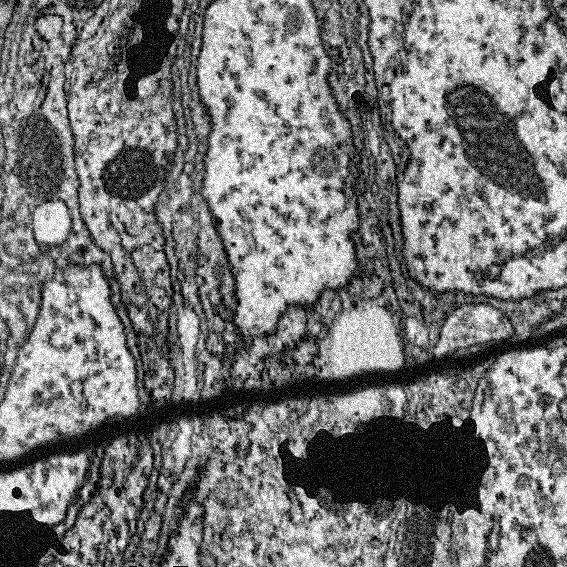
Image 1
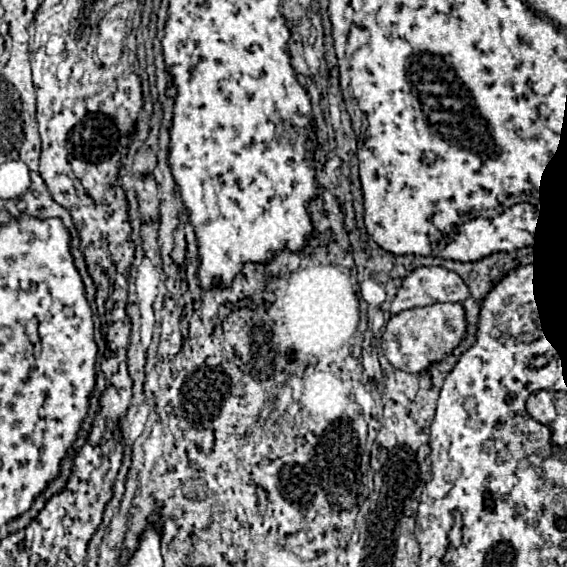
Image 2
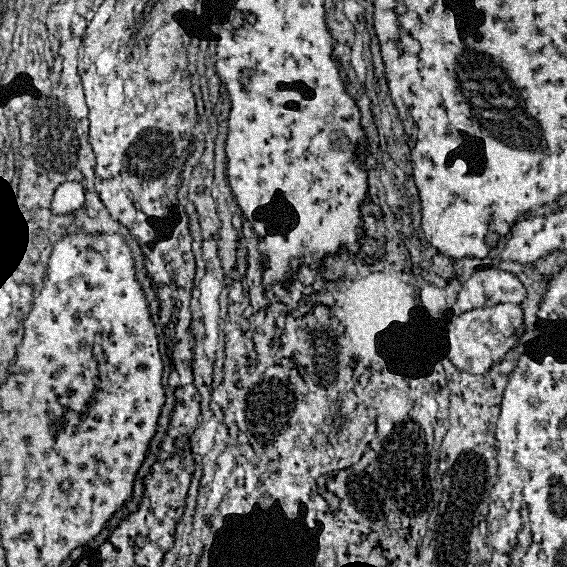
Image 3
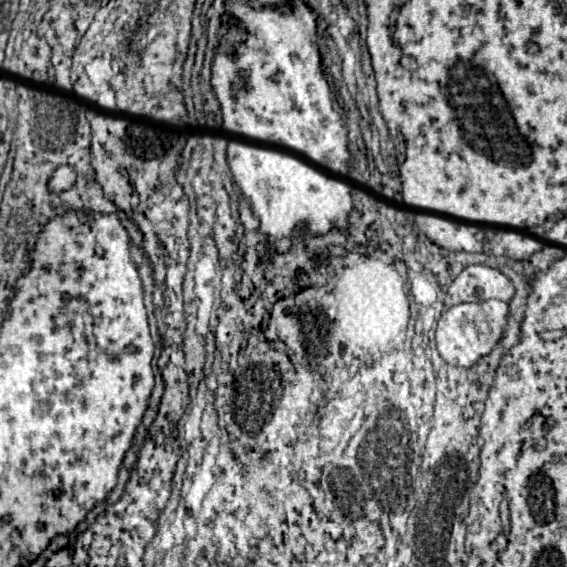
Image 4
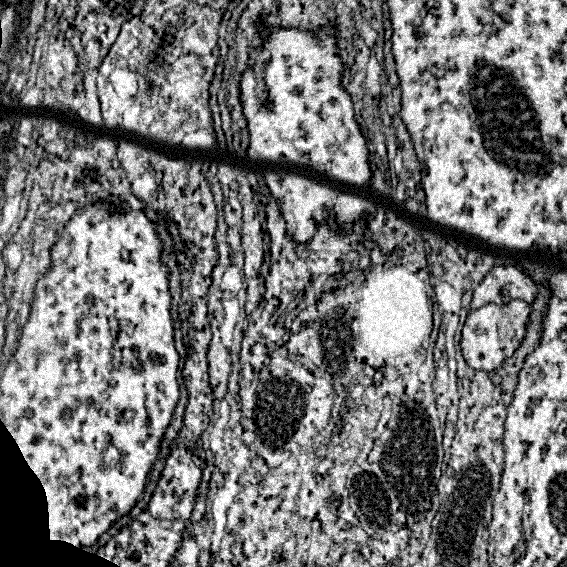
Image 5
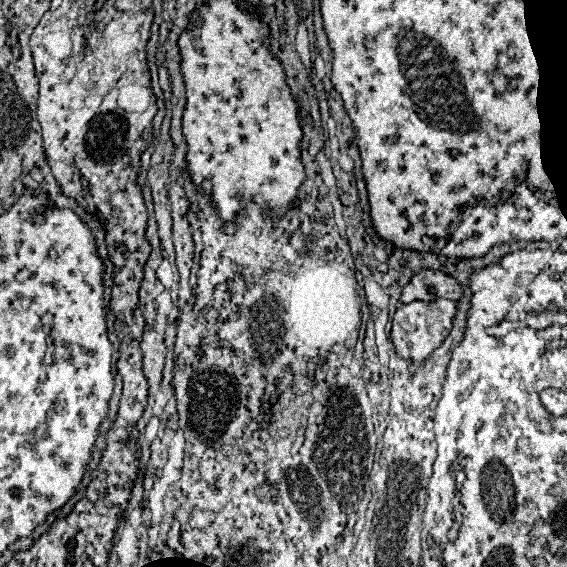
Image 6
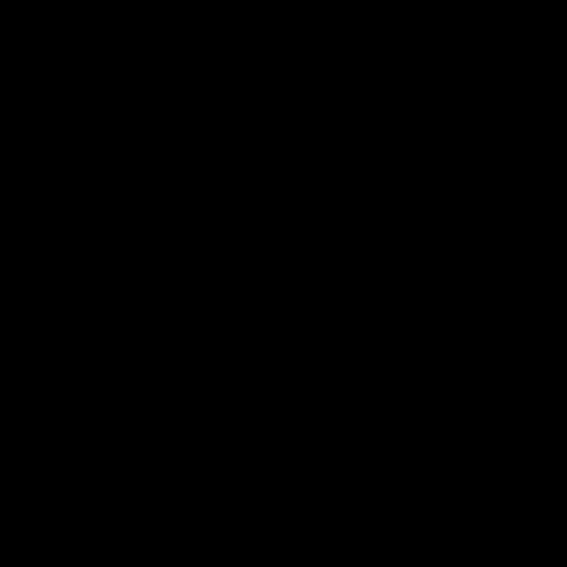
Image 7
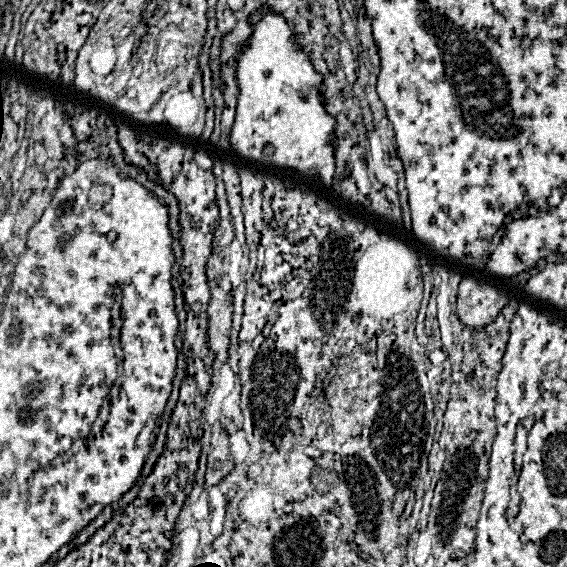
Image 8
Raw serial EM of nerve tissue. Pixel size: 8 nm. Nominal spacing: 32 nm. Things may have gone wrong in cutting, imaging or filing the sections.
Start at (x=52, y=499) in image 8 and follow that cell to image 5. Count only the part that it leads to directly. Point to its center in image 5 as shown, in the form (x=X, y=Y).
(x=71, y=445)

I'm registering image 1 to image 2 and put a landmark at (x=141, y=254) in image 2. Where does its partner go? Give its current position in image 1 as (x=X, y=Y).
(x=183, y=294)

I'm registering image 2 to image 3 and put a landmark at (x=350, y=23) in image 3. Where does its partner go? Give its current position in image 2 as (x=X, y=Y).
(x=302, y=15)

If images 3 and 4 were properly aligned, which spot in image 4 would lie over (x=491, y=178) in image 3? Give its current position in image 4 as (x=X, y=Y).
(x=480, y=198)

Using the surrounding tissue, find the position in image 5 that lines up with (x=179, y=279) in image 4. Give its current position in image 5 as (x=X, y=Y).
(x=203, y=288)

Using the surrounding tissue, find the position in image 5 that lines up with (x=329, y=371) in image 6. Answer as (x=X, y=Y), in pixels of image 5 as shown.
(x=398, y=380)

